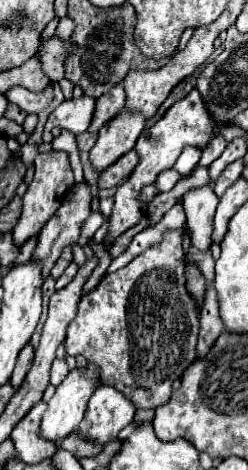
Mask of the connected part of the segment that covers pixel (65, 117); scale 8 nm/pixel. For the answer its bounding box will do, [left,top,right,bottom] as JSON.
[42,97,94,143]

